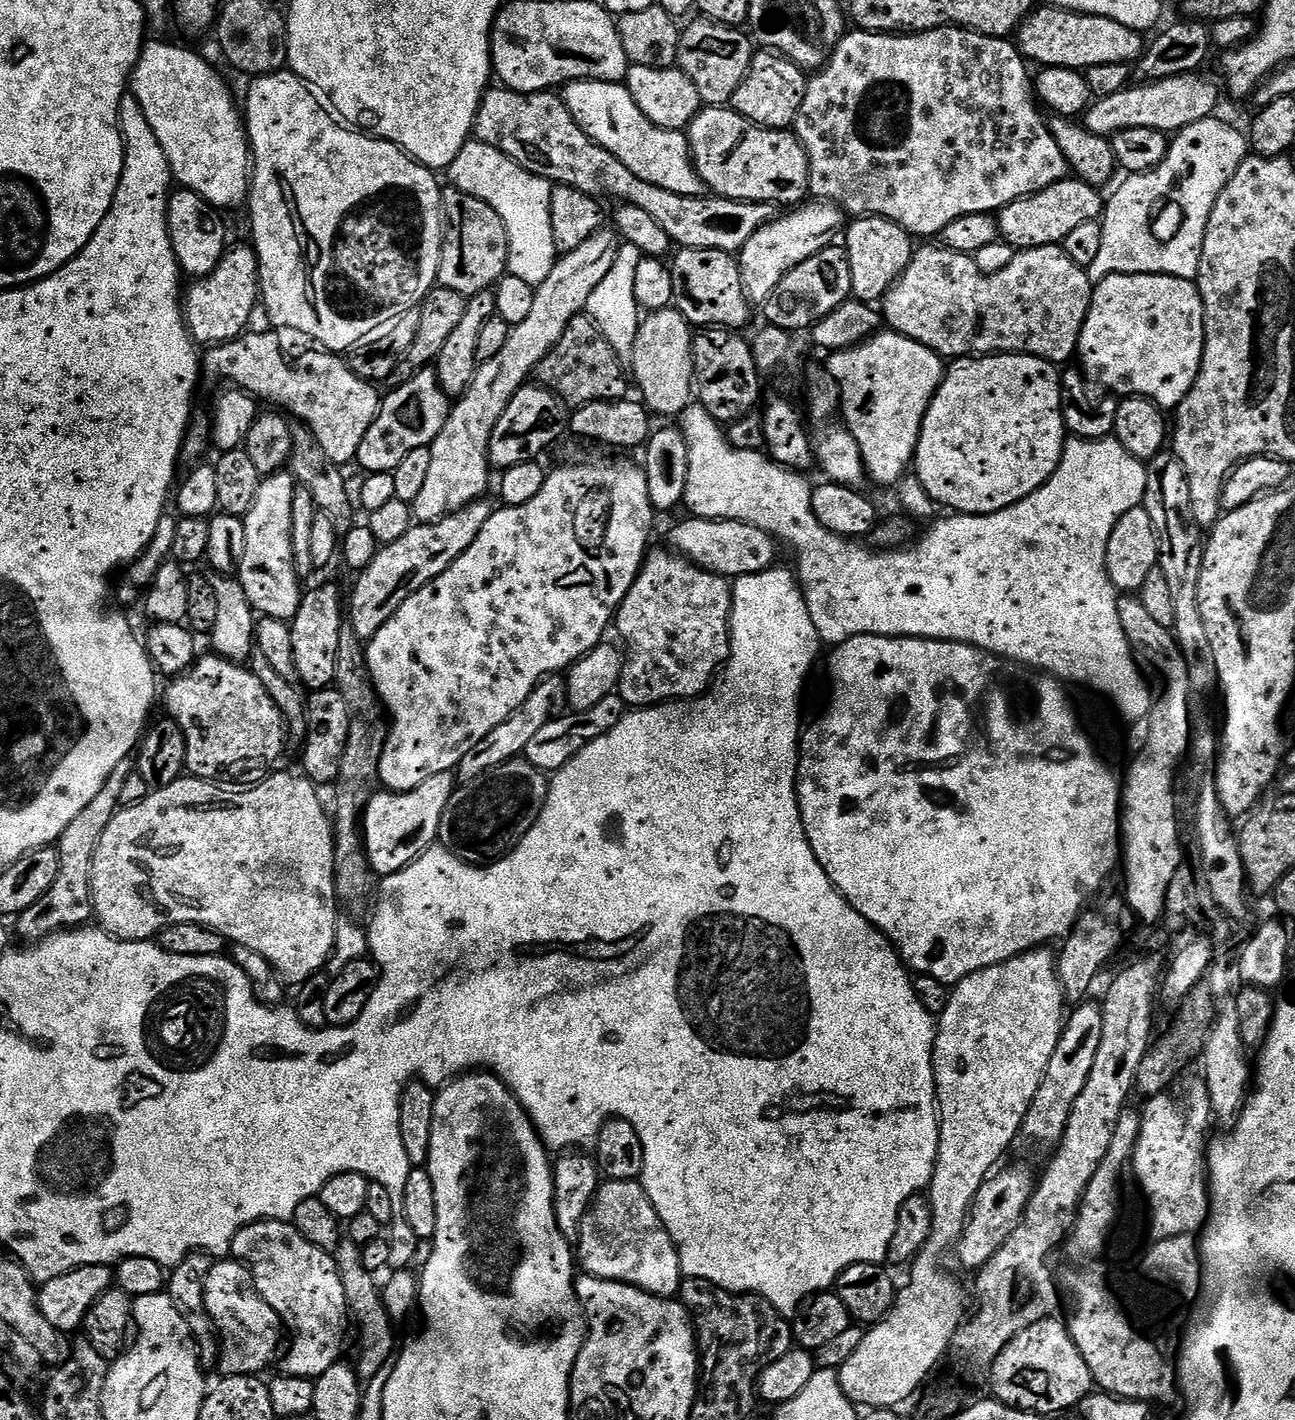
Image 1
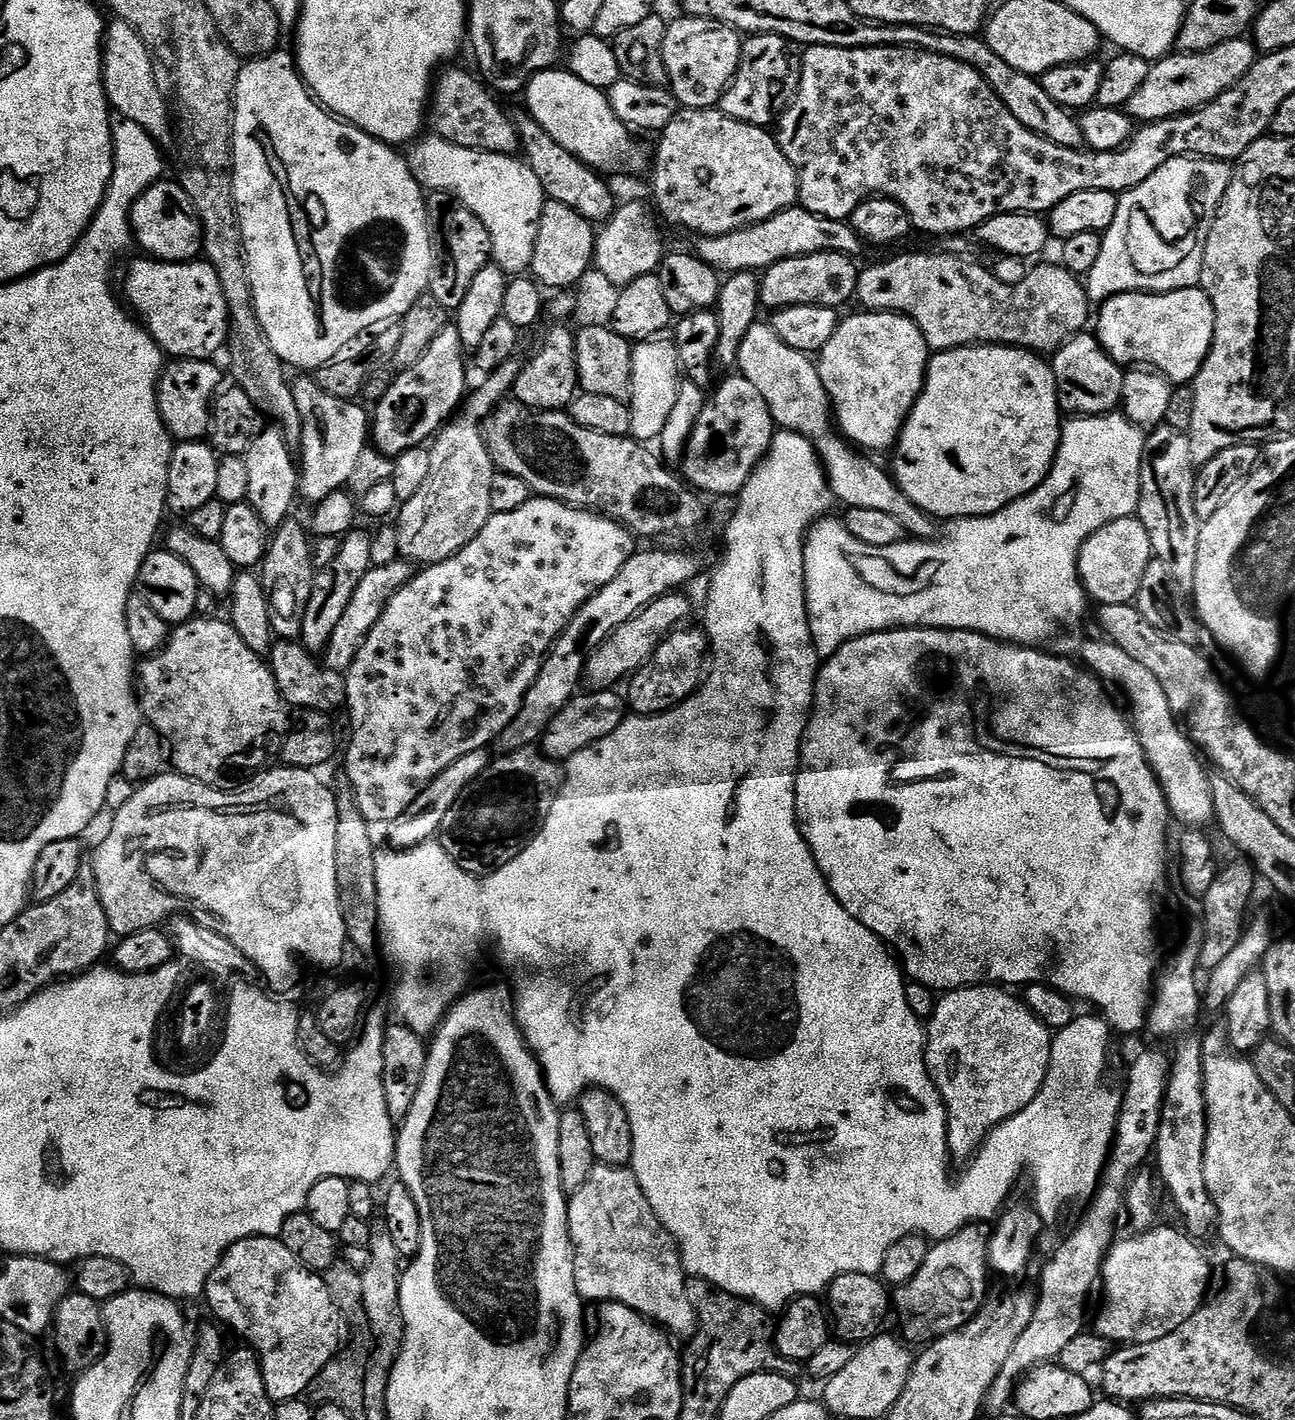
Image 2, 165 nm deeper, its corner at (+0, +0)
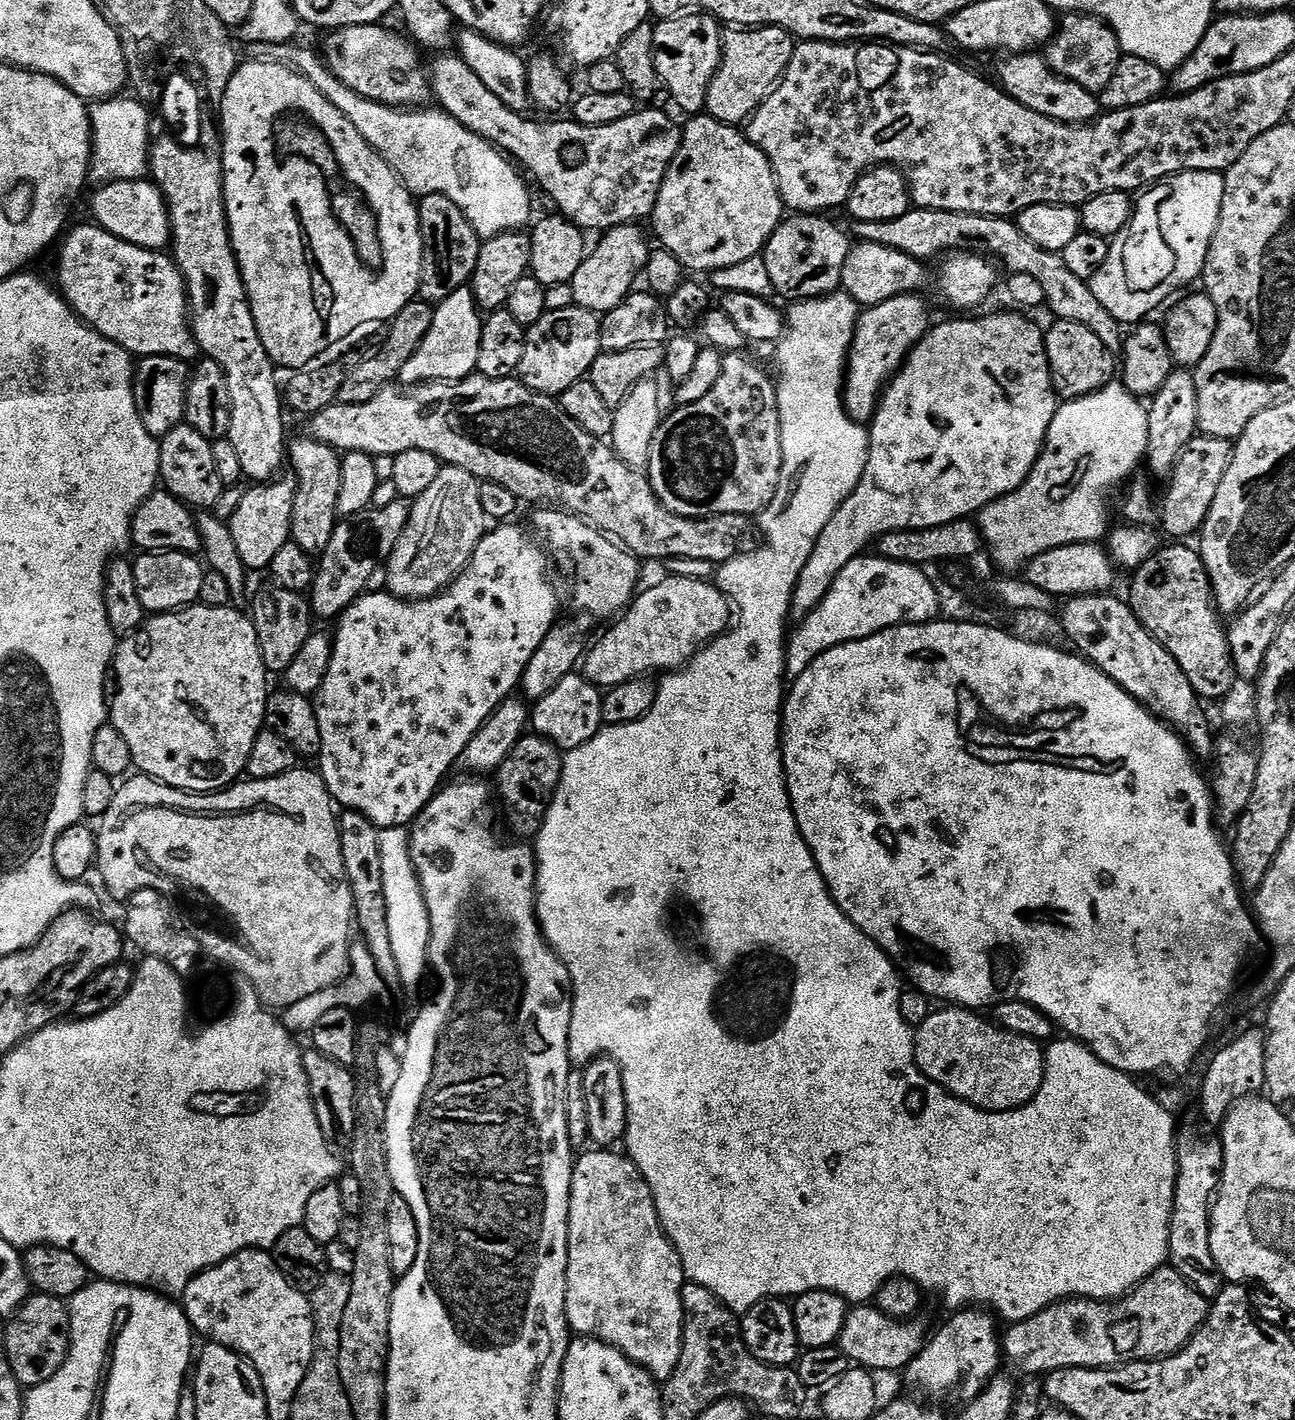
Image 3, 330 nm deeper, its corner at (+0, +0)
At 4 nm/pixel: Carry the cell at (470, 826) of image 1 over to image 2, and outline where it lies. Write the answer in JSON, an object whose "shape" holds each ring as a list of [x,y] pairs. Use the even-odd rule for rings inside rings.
{"shape":[[[531,747],[515,749],[511,754],[504,754],[501,760],[493,759],[488,769],[470,781],[462,794],[458,794],[454,806],[450,806],[450,810],[446,810],[446,818],[442,818],[438,833],[440,845],[444,847],[446,854],[450,854],[450,858],[454,858],[459,868],[465,868],[473,876],[481,877],[489,872],[496,872],[514,858],[518,858],[520,851],[540,831],[544,817],[556,800],[556,793],[562,783],[561,765]]]}

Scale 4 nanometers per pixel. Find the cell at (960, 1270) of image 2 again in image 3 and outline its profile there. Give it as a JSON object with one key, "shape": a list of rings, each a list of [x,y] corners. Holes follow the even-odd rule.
{"shape":[[[856,1306],[851,1309],[842,1326],[838,1347],[848,1355],[853,1365],[867,1370],[896,1372],[907,1368],[909,1362],[923,1350],[926,1343],[924,1328],[912,1320],[895,1320],[882,1314],[875,1306]]]}

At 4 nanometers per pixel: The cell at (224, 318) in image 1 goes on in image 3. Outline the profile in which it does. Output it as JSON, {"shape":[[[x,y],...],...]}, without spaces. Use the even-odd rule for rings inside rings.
{"shape":[[[95,222],[87,223],[78,225],[72,233],[69,231],[58,244],[60,257],[56,260],[55,283],[64,301],[88,327],[122,346],[133,357],[169,356],[185,362],[195,361],[201,351],[190,327],[188,286],[176,261],[163,251],[139,248],[110,234]]]}

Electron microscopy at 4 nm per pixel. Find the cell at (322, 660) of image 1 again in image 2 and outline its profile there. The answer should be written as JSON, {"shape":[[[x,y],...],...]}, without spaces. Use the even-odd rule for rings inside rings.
{"shape":[[[353,530],[343,537],[334,562],[330,562],[330,566],[321,568],[316,573],[300,631],[304,647],[313,654],[323,653],[327,649],[334,626],[338,626],[346,606],[350,606],[350,598],[354,598],[354,590],[358,590],[358,582],[362,582],[368,569],[373,567],[372,540],[366,533],[360,531]]]}

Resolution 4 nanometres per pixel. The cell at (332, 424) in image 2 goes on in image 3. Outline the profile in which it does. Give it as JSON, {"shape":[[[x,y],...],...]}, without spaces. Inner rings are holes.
{"shape":[[[305,438],[291,441],[290,468],[296,473],[296,497],[294,498],[294,518],[292,519],[291,543],[302,546],[302,550],[319,554],[330,546],[330,534],[334,534],[338,523],[338,490],[342,490],[341,457],[336,449],[322,442]]]}

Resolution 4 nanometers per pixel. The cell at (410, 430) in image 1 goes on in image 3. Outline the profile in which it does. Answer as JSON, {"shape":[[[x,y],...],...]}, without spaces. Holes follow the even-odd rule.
{"shape":[[[471,287],[454,290],[454,294],[439,301],[435,309],[434,322],[430,322],[430,334],[426,334],[426,338],[422,338],[422,346],[414,350],[414,358],[402,366],[398,377],[401,385],[464,380],[476,372],[478,346],[482,338],[482,312],[476,306]]]}

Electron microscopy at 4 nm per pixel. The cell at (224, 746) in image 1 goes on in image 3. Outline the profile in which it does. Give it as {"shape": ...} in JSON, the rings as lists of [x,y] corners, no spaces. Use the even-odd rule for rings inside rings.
{"shape":[[[199,602],[187,608],[179,608],[176,612],[149,615],[142,628],[123,637],[117,643],[114,657],[114,680],[115,676],[116,697],[111,697],[110,700],[110,723],[118,730],[118,734],[122,734],[122,738],[126,738],[126,746],[130,746],[133,765],[143,775],[159,780],[160,783],[171,788],[181,788],[184,792],[197,794],[221,791],[237,783],[245,775],[250,750],[254,750],[254,742],[265,727],[264,715],[270,695],[270,687],[268,688],[270,673],[262,662],[262,650],[258,642],[256,628],[252,625],[251,615],[245,614],[243,616],[238,609],[231,608],[231,606],[215,608]]]}

